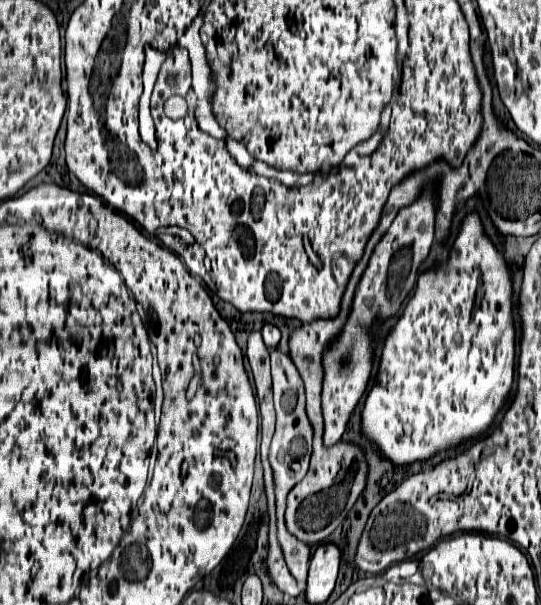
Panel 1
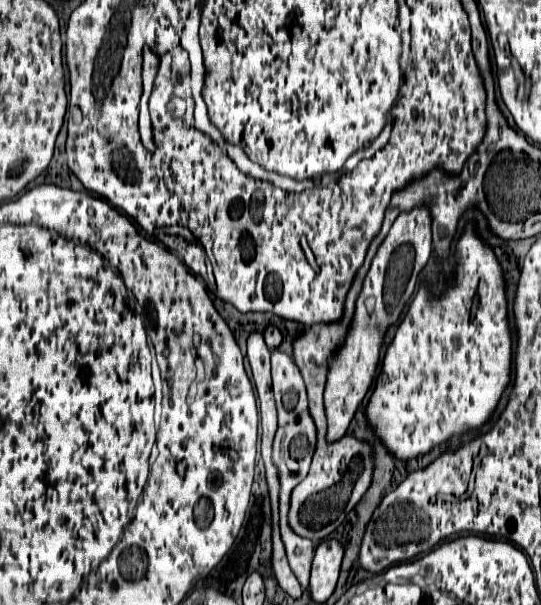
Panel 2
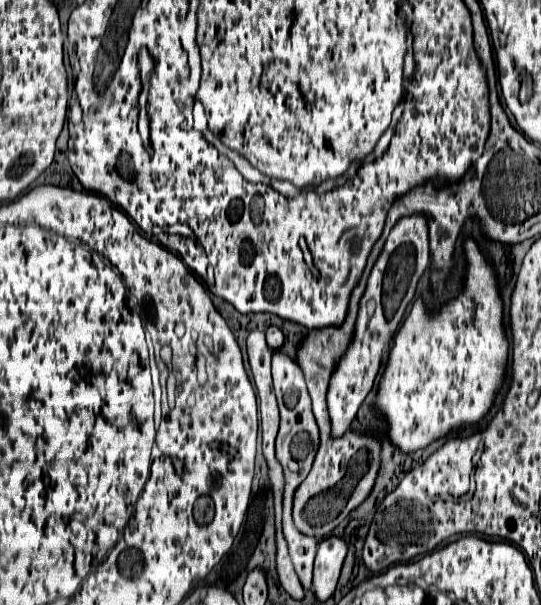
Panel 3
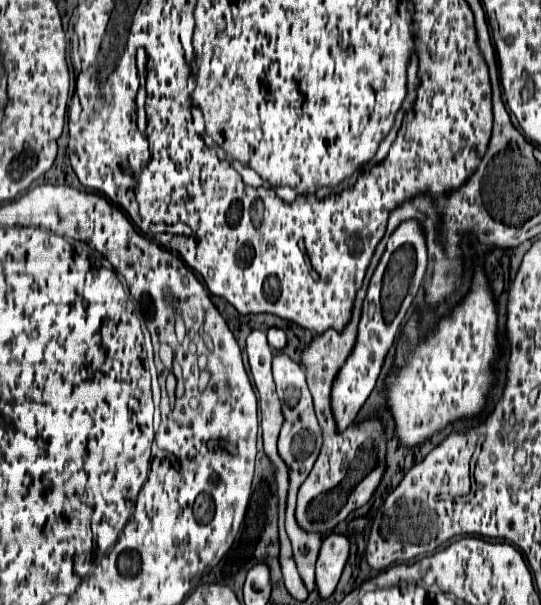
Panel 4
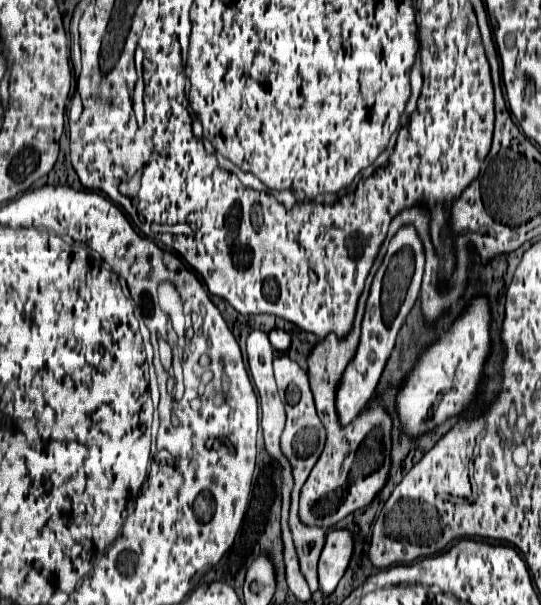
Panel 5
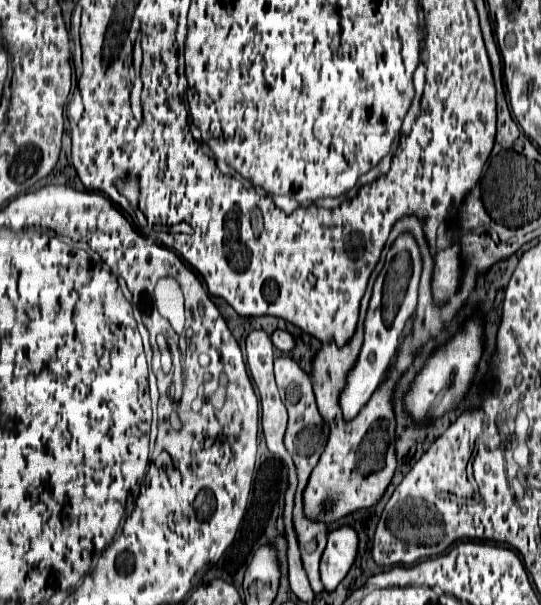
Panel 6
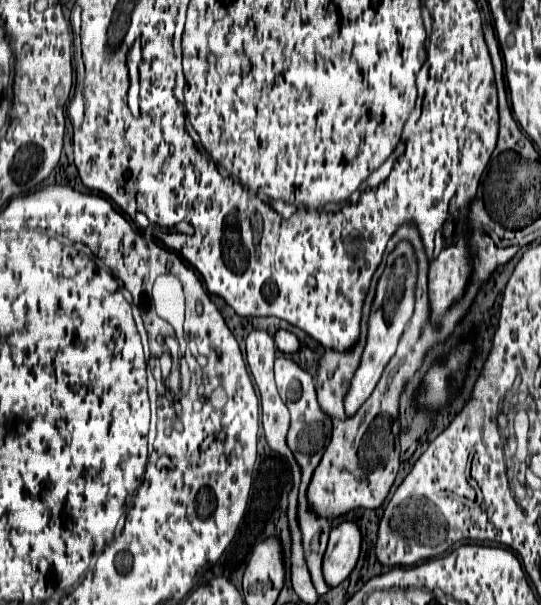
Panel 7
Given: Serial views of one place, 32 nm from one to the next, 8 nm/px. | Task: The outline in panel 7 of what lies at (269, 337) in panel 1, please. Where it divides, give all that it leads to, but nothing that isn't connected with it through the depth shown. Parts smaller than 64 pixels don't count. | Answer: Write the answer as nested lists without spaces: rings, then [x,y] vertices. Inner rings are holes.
[[[278,330],[278,332],[274,334],[274,342],[276,342],[276,348],[278,348],[280,352],[284,352],[284,354],[292,354],[292,352],[296,352],[298,346],[300,346],[298,338],[296,338],[292,332],[286,332],[286,330]]]

